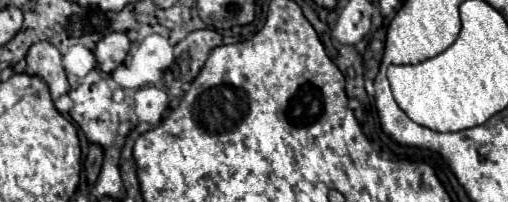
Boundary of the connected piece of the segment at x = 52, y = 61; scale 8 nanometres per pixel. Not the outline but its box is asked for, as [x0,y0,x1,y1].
[26,42,70,100]

